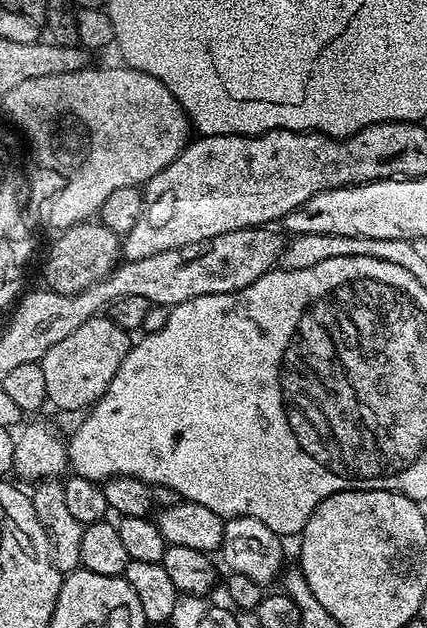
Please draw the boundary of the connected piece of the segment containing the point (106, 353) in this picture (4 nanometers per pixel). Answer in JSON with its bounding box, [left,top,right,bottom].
[39,315,130,411]

